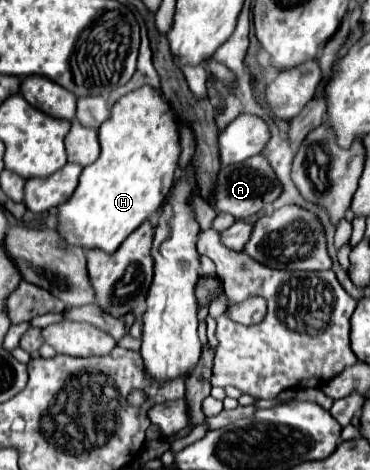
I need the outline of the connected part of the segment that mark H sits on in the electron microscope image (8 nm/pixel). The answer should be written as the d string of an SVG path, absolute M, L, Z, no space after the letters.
M139 87L123 95L113 107L109 119L99 127L101 157L83 169L79 177L79 187L73 197L59 207L59 227L57 231L69 245L79 245L85 249L101 249L115 253L117 247L147 219L149 213L157 211L173 187L175 171L179 163L179 125L175 111L165 101L161 89Z

